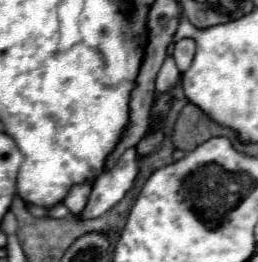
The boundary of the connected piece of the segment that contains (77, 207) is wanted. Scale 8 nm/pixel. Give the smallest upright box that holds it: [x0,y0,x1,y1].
[64,183,90,217]

